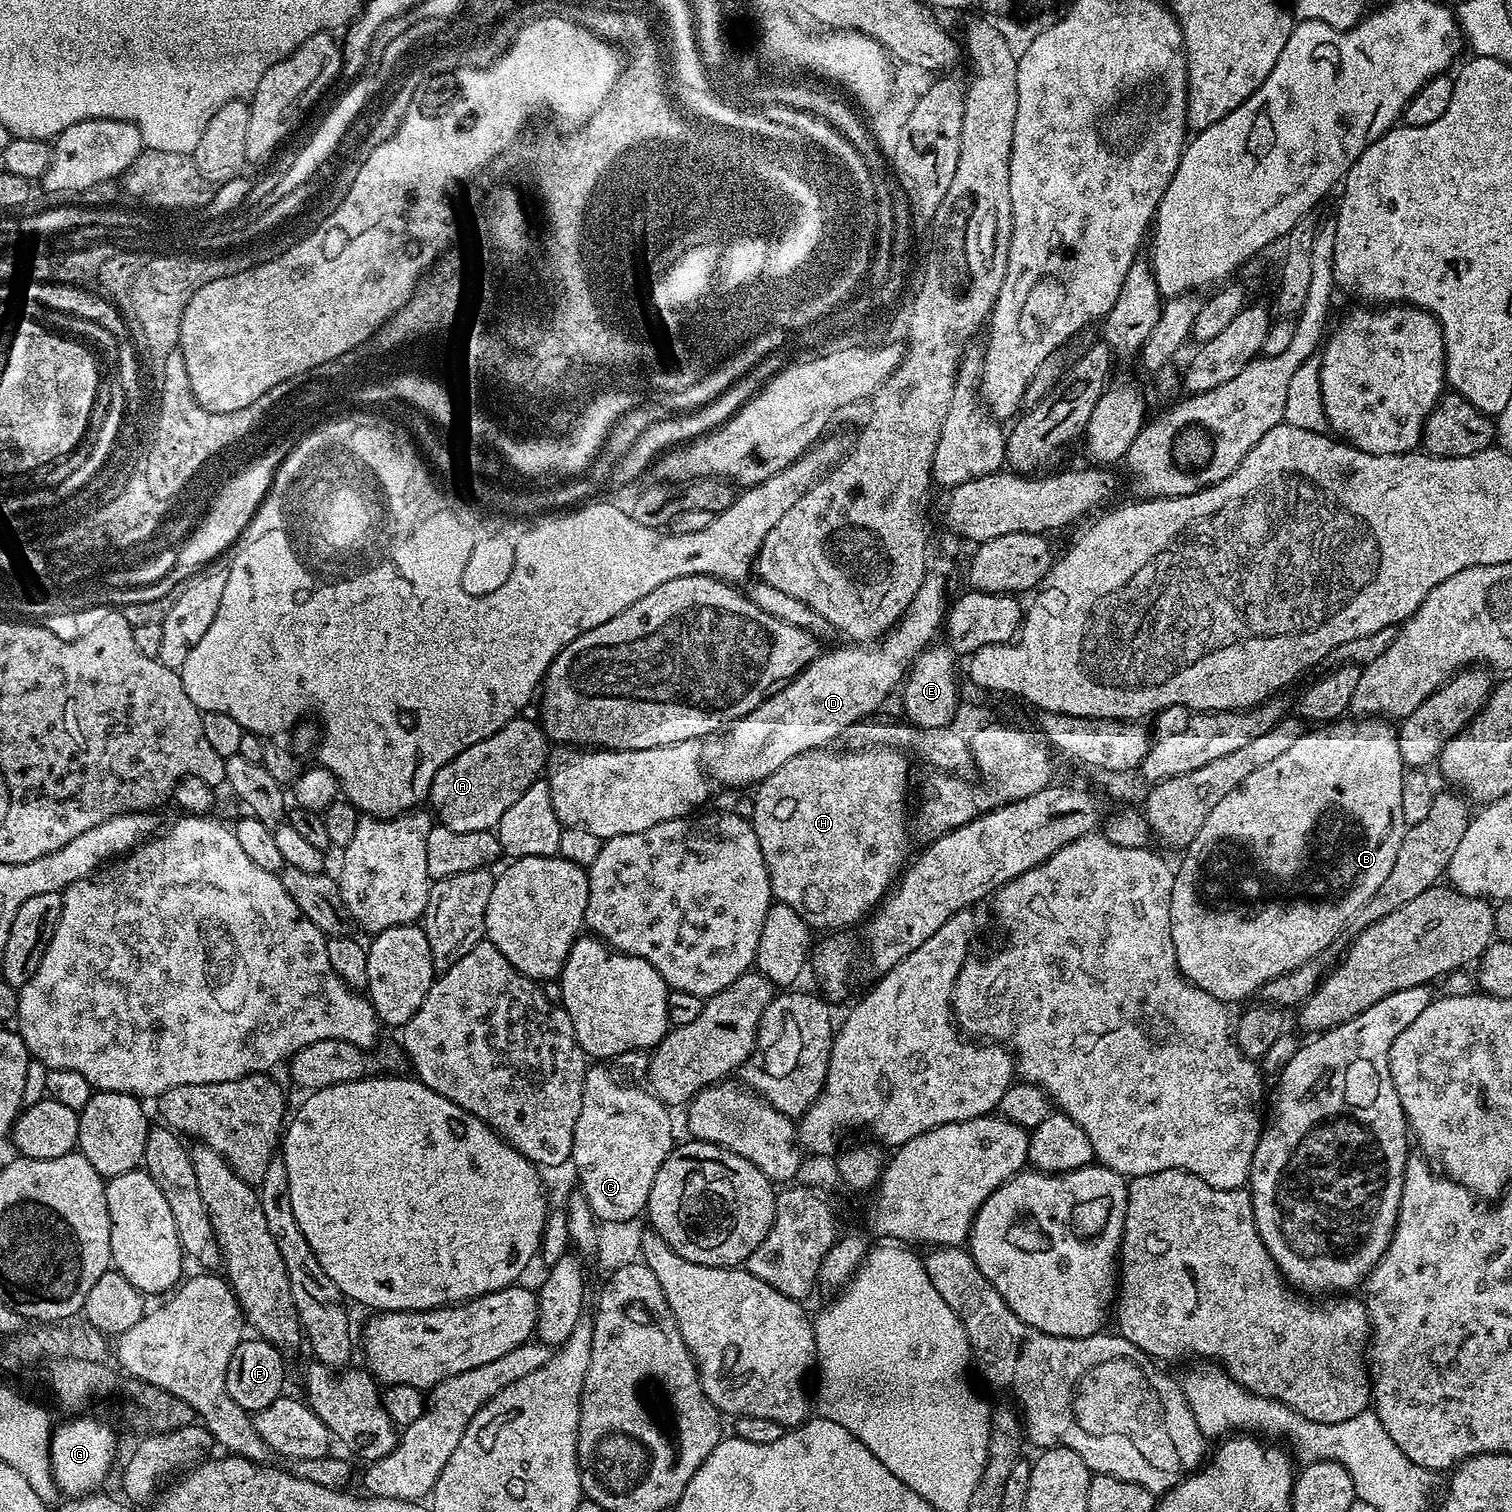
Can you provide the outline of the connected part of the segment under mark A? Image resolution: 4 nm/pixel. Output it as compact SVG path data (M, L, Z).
M521 716L502 726L502 730L496 731L490 738L472 743L462 754L456 755L450 763L440 767L434 776L434 781L431 782L428 802L435 819L447 829L458 833L486 832L495 829L497 822L506 814L506 810L536 779L541 777L547 765L549 751L550 744L547 736L544 735L543 727Z

